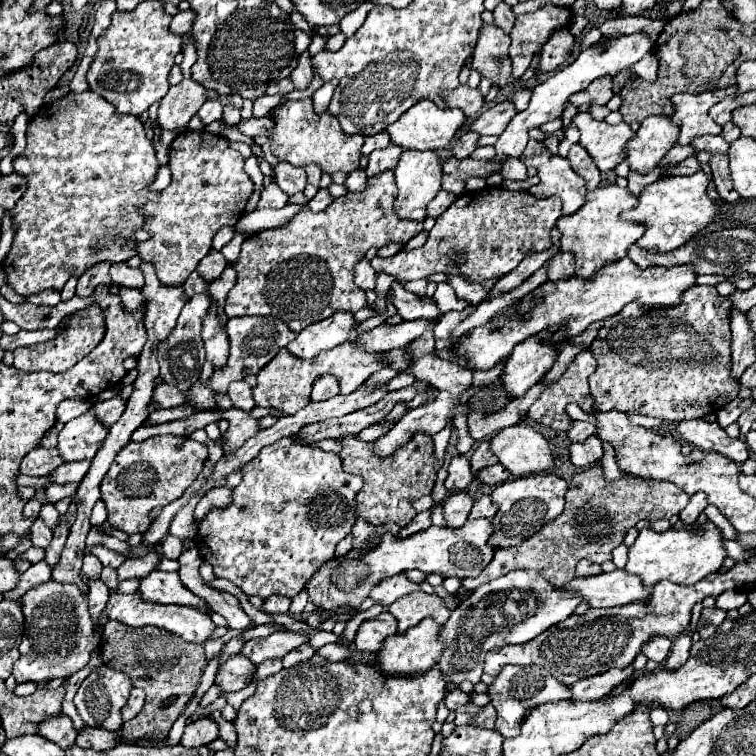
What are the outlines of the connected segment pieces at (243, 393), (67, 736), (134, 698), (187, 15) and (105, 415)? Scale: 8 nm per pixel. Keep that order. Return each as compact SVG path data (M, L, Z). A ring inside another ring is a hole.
M246 381L230 383L228 397L230 397L234 407L243 411L251 411L255 407L255 401L252 399L252 387Z
M66 715L48 717L46 721L42 721L42 725L38 725L38 729L40 729L40 735L54 741L62 749L70 749L70 745L74 745L78 737L78 731L74 729L70 717Z
M132 689L128 705L122 709L122 719L128 721L128 719L136 717L142 711L142 707L144 707L144 691L142 689Z
M180 11L178 15L172 17L170 29L178 35L186 35L188 31L192 31L192 25L194 25L194 11Z
M116 395L116 397L108 399L108 401L102 401L102 403L96 403L94 405L94 411L96 411L98 419L104 425L108 425L108 427L114 425L114 421L118 421L118 417L122 417L124 409L126 409L126 401L120 395Z

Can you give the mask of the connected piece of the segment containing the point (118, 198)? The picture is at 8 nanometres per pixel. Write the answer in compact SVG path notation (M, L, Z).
M92 91L68 93L54 105L44 105L40 113L34 115L26 137L26 151L14 159L14 171L28 179L28 191L10 211L18 229L12 249L2 261L6 283L24 297L46 289L62 291L72 275L80 277L96 263L120 263L134 257L138 251L132 231L146 223L140 205L158 201L158 191L152 191L150 185L156 179L160 163L142 121L134 115L118 113L114 105Z

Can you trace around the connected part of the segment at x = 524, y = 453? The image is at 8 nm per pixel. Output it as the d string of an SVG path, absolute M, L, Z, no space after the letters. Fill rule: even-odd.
M526 425L500 429L490 437L490 449L514 477L542 473L554 465L548 441Z

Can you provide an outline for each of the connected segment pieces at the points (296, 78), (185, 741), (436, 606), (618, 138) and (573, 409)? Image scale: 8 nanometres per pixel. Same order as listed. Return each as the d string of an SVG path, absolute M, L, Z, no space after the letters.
M308 51L300 55L300 63L298 63L298 67L292 71L290 79L294 81L296 89L300 89L300 91L306 89L306 87L312 83L312 63L310 63L310 53L308 53Z
M202 717L186 727L186 733L180 741L180 745L192 749L192 747L202 747L208 745L218 737L218 723L212 717Z
M408 593L388 607L388 611L398 619L398 633L404 633L408 627L418 625L426 617L434 617L440 625L450 619L452 609L446 607L446 601L436 593Z
M588 111L574 115L572 123L580 129L580 145L592 155L600 171L612 171L618 163L626 159L626 143L636 135L628 123L608 125L606 121L596 121Z
M570 403L566 407L566 413L568 413L572 420L588 421L589 423L594 422L594 417L591 414L582 411L576 403Z

